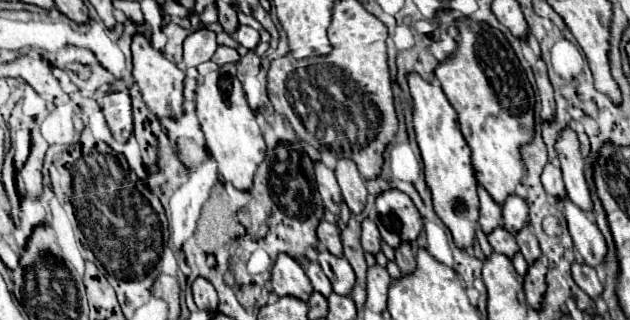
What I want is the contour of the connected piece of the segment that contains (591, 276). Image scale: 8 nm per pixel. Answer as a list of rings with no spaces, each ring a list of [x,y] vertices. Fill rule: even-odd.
[[[574,262],[574,264],[572,264],[572,278],[574,278],[574,282],[576,282],[592,300],[598,300],[598,298],[600,298],[604,286],[602,286],[602,282],[598,280],[596,270],[592,270],[590,266],[584,266],[584,264],[580,264],[580,262]]]

